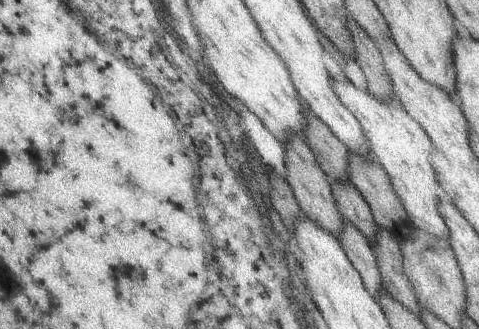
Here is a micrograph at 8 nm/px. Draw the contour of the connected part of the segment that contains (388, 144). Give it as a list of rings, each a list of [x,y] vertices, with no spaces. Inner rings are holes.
[[[332,77],[332,82],[340,102],[358,119],[363,135],[367,138],[370,154],[386,171],[412,227],[448,240],[447,226],[438,208],[444,195],[435,188],[437,180],[430,160],[433,148],[420,123],[406,112],[397,99],[377,99],[368,91],[357,88],[347,78],[337,80]]]

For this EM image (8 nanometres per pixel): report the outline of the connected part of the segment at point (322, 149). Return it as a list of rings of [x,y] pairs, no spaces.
[[[302,101],[305,109],[306,128],[302,137],[313,150],[321,169],[329,176],[331,182],[348,182],[347,173],[349,152],[346,146]]]

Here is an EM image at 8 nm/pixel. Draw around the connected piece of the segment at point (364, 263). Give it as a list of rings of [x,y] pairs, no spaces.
[[[344,222],[338,239],[343,246],[348,260],[360,273],[366,290],[376,299],[383,288],[381,274],[377,265],[377,258],[369,240],[362,234],[358,227]]]

